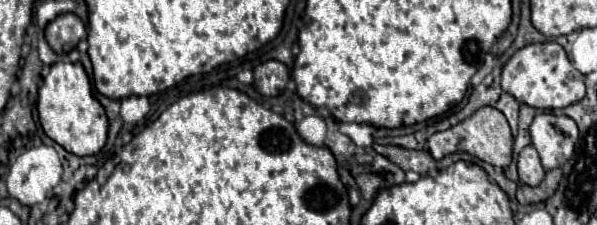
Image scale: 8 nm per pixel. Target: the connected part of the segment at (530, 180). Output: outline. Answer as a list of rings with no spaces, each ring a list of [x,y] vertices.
[[[526,146],[518,156],[518,174],[520,180],[528,186],[538,186],[546,174],[546,170],[540,164],[540,156],[534,146]]]

